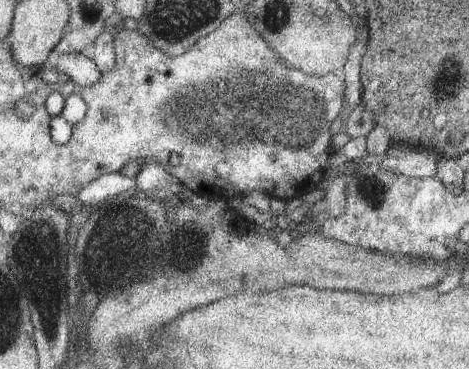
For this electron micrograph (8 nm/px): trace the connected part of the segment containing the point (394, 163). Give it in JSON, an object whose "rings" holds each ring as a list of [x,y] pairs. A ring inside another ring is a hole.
{"rings":[[[411,149],[405,157],[389,157],[383,161],[382,168],[390,170],[394,175],[403,174],[412,178],[433,177],[437,169],[437,161],[433,159],[433,155],[423,149]]]}

